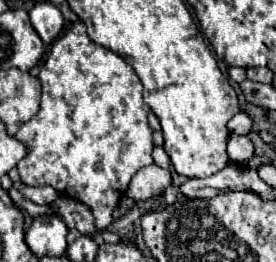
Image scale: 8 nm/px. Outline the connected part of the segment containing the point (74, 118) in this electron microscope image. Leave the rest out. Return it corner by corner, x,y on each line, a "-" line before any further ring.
75,23
63,33
51,47
41,73
41,109
35,117
21,125
17,139
29,147
29,153
19,161
17,169
25,185
51,185
61,195
85,203
93,215
97,229
105,229
113,221
113,207
127,191
131,177
145,165
151,165
153,131
149,131
147,113
149,105
143,101
143,83
135,75
133,67
113,51
95,45
87,37
85,23

